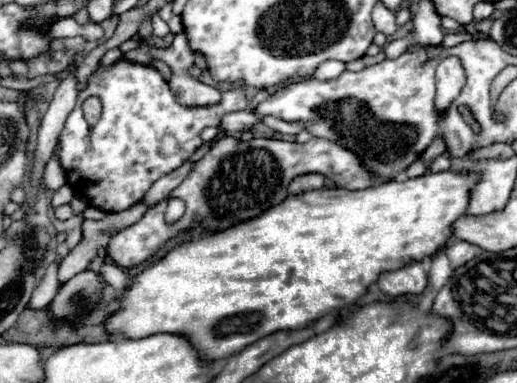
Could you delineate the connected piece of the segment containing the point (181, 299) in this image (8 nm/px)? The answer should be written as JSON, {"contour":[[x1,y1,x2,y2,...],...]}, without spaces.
{"contour":[[443,171,443,173,425,173,423,177,407,179,403,183,387,181,387,183,381,183,377,187,373,185,373,187,361,189,361,191,323,187,323,189,313,189,313,191,299,193,299,195,289,195,287,201,283,201,283,205,273,205,271,209,267,209,267,213,259,213,259,217,253,217,251,221,241,221,239,225,233,225,231,229,223,229,223,231,215,231,215,233,203,231,195,239,181,243,175,249,171,249,163,259,147,265,141,273,135,275,135,279,123,291,121,299,117,299,119,309,105,319,105,329,107,329,107,333,119,335,125,339,141,339,141,337,149,337,155,333,177,333,177,335,183,335,185,339,189,339,189,343,199,353,199,359,207,361,207,363,231,357,231,355,239,353,241,349,245,349,247,345,251,345,251,343,259,341,261,337,271,335,275,331,301,329,315,319,321,319,329,313,335,313,343,305,355,303,365,293,365,289,377,281,377,277,381,273,391,271,391,269,399,269,411,261,421,261,425,255,433,255,435,251,439,251,445,245,445,239,451,237,451,223,467,211,469,191,477,179,479,177,471,175,471,173]]}

